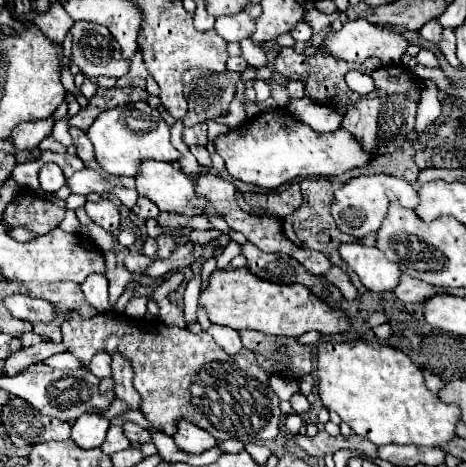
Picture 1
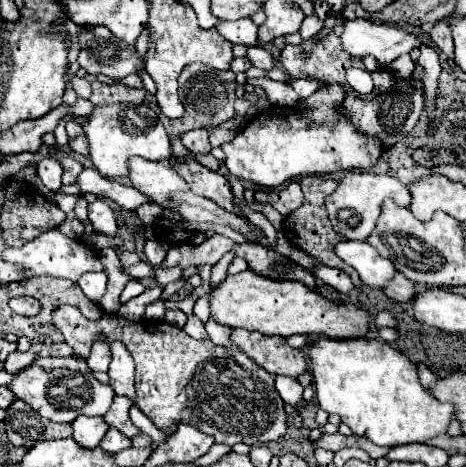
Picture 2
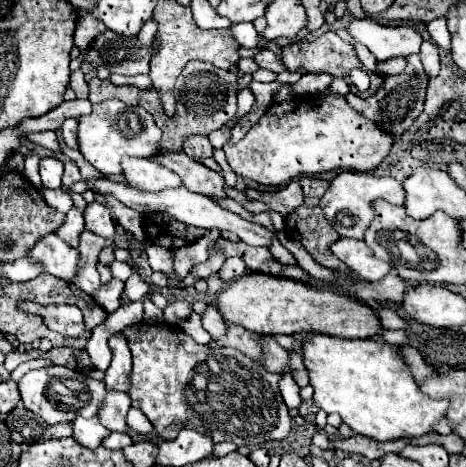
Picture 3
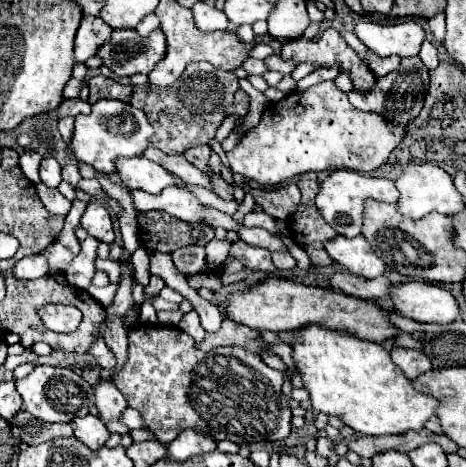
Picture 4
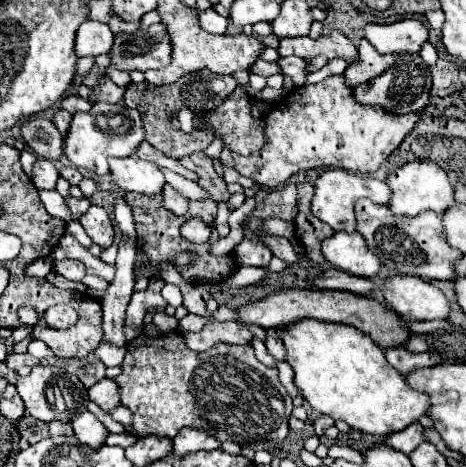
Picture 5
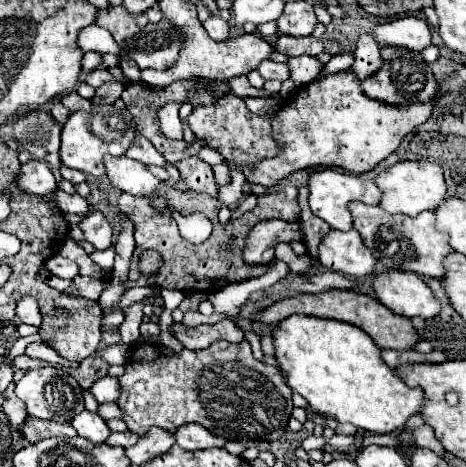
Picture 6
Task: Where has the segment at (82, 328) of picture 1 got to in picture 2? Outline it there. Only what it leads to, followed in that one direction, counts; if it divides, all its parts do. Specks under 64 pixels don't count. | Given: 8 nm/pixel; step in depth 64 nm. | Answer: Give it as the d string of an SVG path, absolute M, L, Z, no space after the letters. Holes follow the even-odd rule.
M58 306L52 312L52 324L64 334L66 344L84 358L90 354L90 344L98 338L98 332L108 340L122 340L136 364L134 402L166 434L172 434L180 422L194 422L216 442L260 446L282 438L288 430L284 402L274 388L276 376L264 372L236 346L216 346L210 338L194 340L168 322L128 322L116 314L104 314L102 320L90 322L76 306ZM188 390L196 390L194 408Z

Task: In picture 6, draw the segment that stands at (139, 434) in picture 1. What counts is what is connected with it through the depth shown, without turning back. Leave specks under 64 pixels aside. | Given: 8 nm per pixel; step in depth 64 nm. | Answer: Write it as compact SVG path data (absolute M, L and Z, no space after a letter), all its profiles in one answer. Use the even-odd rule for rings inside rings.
M104 376L100 380L96 380L90 388L90 392L96 396L96 400L100 404L104 402L116 402L118 400L118 394L120 394L120 384L118 384L118 378L114 376Z

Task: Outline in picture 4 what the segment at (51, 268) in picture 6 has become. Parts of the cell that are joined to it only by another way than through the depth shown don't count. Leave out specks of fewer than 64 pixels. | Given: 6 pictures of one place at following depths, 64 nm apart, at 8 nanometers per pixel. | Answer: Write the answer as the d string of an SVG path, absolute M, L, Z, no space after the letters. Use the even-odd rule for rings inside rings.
M76 228L76 238L78 238L82 250L72 260L72 264L64 270L64 276L70 282L70 286L88 288L90 286L90 280L92 280L92 276L96 272L94 258L96 258L98 240L92 238L92 236L88 236L88 232L84 232L84 228Z

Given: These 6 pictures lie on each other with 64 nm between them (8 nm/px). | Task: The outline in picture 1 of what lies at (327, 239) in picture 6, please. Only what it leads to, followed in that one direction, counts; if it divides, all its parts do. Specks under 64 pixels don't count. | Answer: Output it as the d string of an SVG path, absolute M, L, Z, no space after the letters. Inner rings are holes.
M360 242L342 244L338 248L342 260L360 276L362 284L372 292L386 292L398 284L400 268L394 262L384 258L374 246L364 246Z

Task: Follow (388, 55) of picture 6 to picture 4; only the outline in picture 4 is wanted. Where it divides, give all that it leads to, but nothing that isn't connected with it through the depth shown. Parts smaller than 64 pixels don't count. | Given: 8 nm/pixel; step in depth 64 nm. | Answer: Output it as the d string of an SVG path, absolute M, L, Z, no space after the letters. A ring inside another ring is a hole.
M418 56L402 58L400 68L396 72L390 72L390 74L382 76L382 78L376 78L376 84L372 86L372 90L368 94L352 90L348 94L348 100L358 110L378 112L380 116L384 116L386 120L390 120L394 124L408 124L420 114L420 110L424 106L424 96L428 92L428 82L430 82L428 68L422 64L422 60Z

